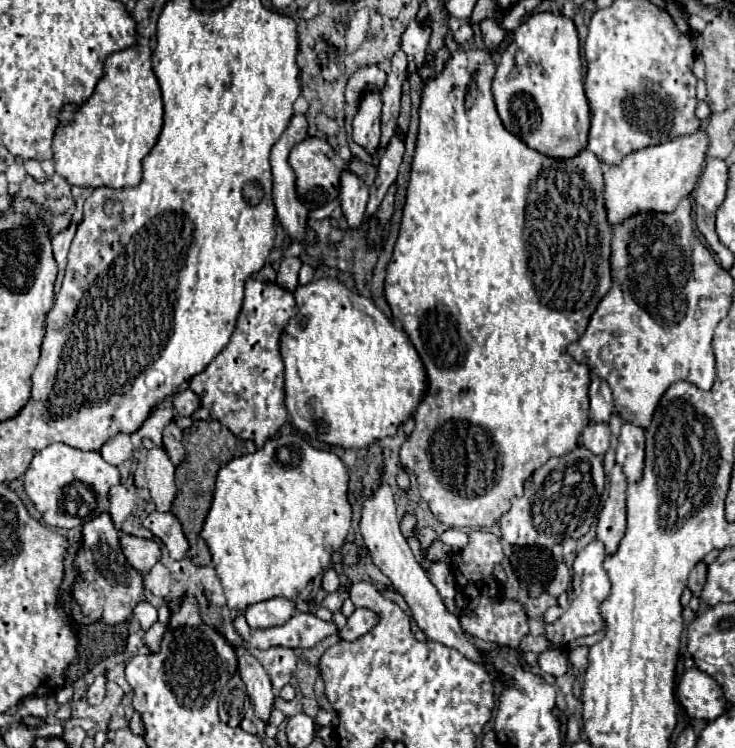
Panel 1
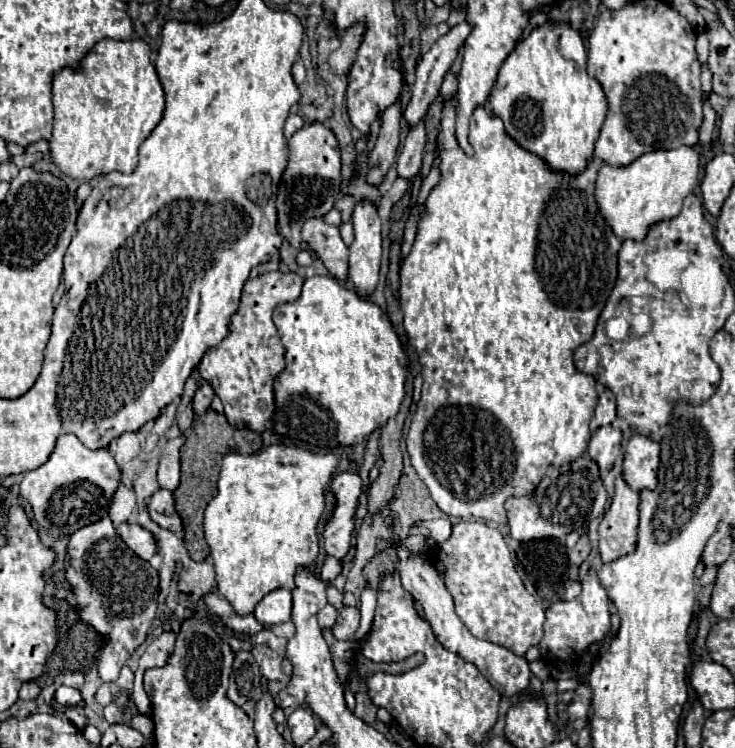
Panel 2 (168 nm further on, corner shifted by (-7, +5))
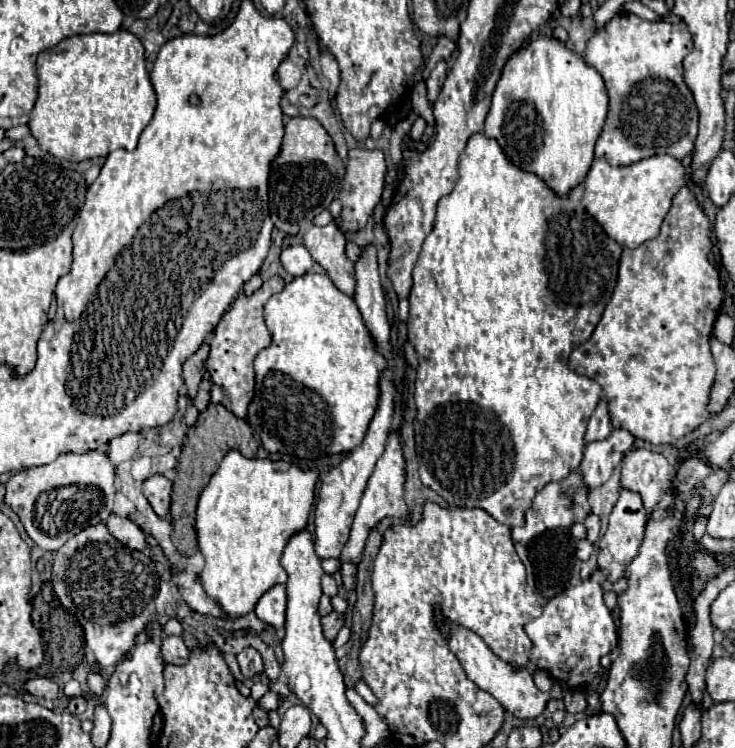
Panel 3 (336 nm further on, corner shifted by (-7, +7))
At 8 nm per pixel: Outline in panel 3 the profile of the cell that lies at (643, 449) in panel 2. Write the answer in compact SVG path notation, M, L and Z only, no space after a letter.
M634 449L626 453L622 461L620 483L624 489L640 493L646 511L650 511L670 489L672 473L674 467L660 453L648 449Z

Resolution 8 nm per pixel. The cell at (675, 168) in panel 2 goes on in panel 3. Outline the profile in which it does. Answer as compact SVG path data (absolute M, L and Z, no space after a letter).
M654 155L628 167L612 167L606 159L594 159L584 181L582 205L614 241L634 249L658 235L670 201L684 183L684 167L672 155Z

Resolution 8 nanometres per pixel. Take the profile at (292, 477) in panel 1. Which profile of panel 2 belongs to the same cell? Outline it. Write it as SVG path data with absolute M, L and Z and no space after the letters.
M270 445L260 449L258 453L252 455L238 455L238 453L230 453L222 459L222 471L220 471L220 479L218 479L218 495L208 503L208 507L204 509L204 533L206 533L206 541L210 545L210 555L214 559L214 567L216 567L216 581L218 581L218 593L222 597L226 597L230 601L230 605L234 607L234 611L238 615L250 615L256 607L256 603L270 591L274 589L294 589L294 577L298 569L308 569L312 565L318 563L320 557L320 541L318 541L318 521L326 509L326 489L330 487L330 479L334 479L338 471L338 457L334 453L310 453L302 447L296 445Z

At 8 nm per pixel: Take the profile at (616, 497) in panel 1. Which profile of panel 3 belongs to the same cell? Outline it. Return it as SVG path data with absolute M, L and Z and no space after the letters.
M622 489L620 499L610 513L608 529L606 529L606 533L598 545L598 569L604 573L604 577L608 581L616 583L620 577L624 577L626 565L638 555L638 547L640 547L642 537L644 537L644 527L646 527L646 511L644 511L642 499L638 497L638 493Z

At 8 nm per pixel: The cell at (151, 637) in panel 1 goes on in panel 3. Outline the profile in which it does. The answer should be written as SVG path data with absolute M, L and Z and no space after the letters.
M164 637L162 641L162 659L172 665L184 665L190 657L190 649L182 641L182 637Z

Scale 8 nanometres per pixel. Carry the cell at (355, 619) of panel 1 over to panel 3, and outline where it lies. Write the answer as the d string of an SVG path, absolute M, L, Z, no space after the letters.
M336 611L324 615L324 617L322 617L322 631L324 631L324 637L326 637L328 641L334 641L334 637L336 637L338 631L342 629L342 625L344 625L344 617L338 615Z

